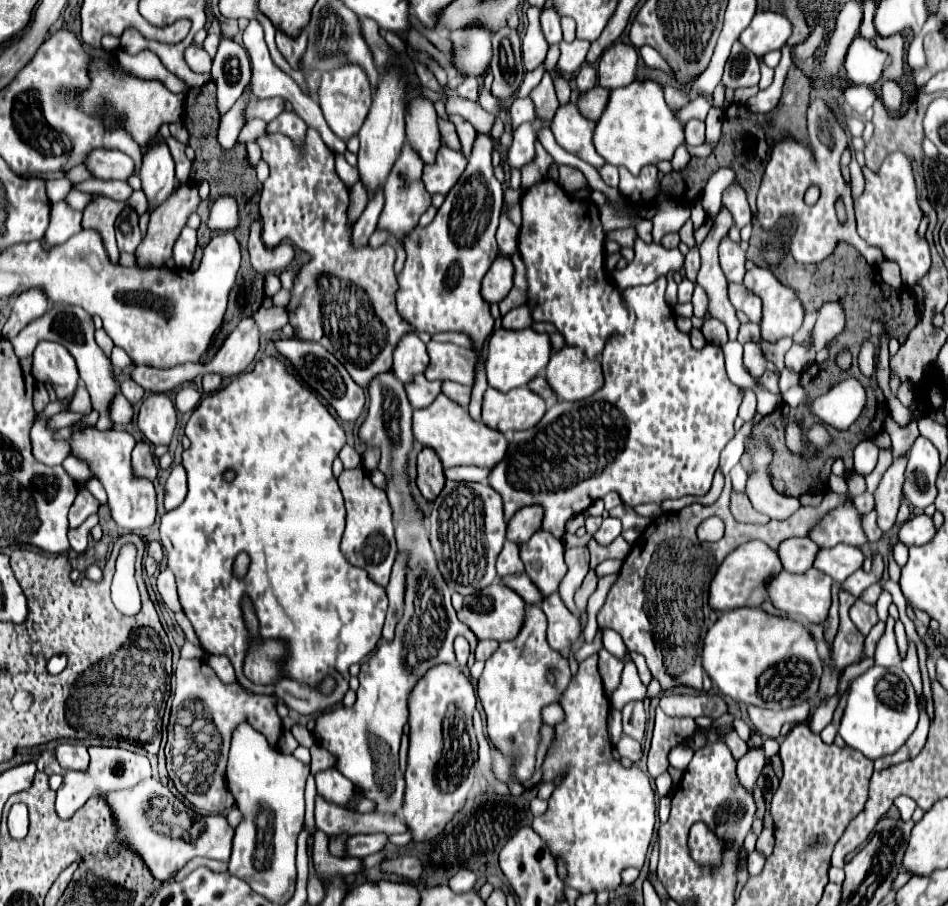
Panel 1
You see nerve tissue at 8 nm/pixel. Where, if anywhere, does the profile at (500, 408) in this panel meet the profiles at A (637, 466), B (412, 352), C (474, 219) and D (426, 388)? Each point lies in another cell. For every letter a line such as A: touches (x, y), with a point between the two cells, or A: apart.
A: touches (532, 426)
B: apart
C: touches (481, 403)
D: apart

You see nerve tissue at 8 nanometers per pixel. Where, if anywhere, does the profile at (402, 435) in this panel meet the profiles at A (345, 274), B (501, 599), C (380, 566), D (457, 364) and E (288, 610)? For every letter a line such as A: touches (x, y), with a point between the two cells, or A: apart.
A: touches (376, 376)
B: touches (458, 618)
C: touches (392, 521)
D: apart
E: touches (372, 651)

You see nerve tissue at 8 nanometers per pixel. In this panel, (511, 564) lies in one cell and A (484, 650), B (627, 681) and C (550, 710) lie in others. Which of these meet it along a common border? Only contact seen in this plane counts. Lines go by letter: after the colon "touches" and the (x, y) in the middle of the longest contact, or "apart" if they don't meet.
A: apart
B: apart
C: apart

